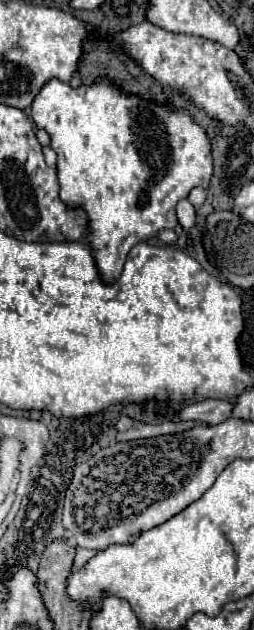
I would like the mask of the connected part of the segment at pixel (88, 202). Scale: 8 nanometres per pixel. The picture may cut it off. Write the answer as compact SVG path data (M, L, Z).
M100 75L92 85L70 87L58 79L50 79L32 103L32 121L52 139L52 149L58 155L60 197L72 207L82 207L90 217L88 243L92 245L100 275L106 283L114 283L124 267L128 251L160 229L174 229L176 203L194 187L208 189L214 173L212 143L204 127L200 127L188 109L172 109L156 105L138 95L126 93L108 75Z

